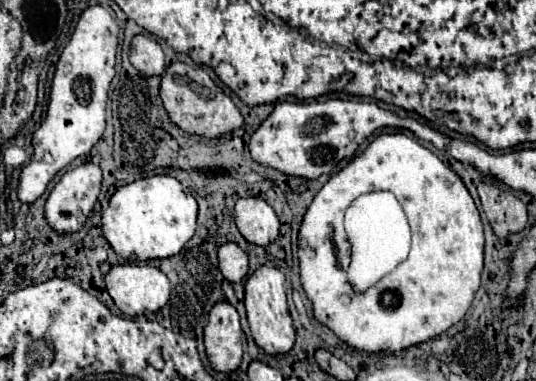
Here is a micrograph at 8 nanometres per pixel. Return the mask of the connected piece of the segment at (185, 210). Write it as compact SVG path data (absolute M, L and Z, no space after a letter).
M148 176L130 184L120 186L112 198L110 206L102 212L102 232L110 246L126 260L152 260L152 258L170 258L178 254L184 244L194 236L196 232L196 216L198 216L198 204L194 196L184 192L184 186L172 178L172 176Z

